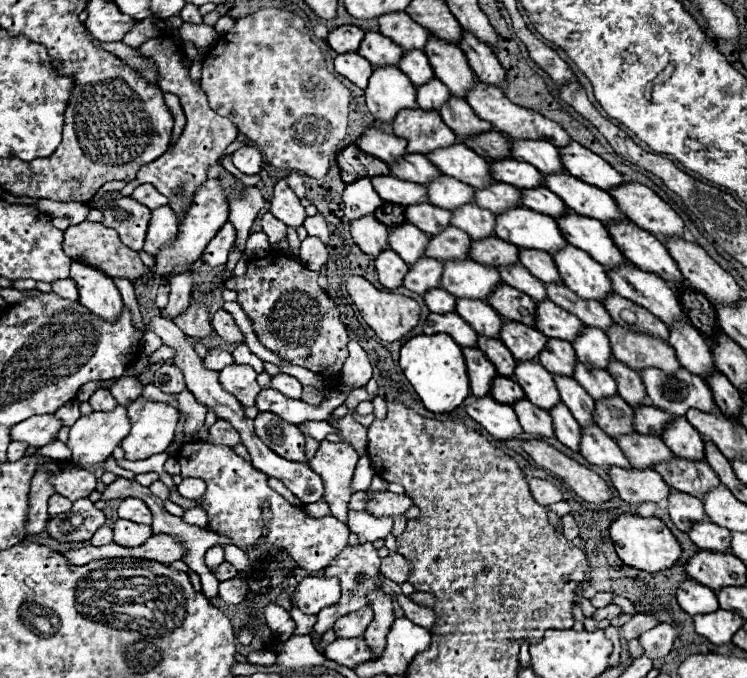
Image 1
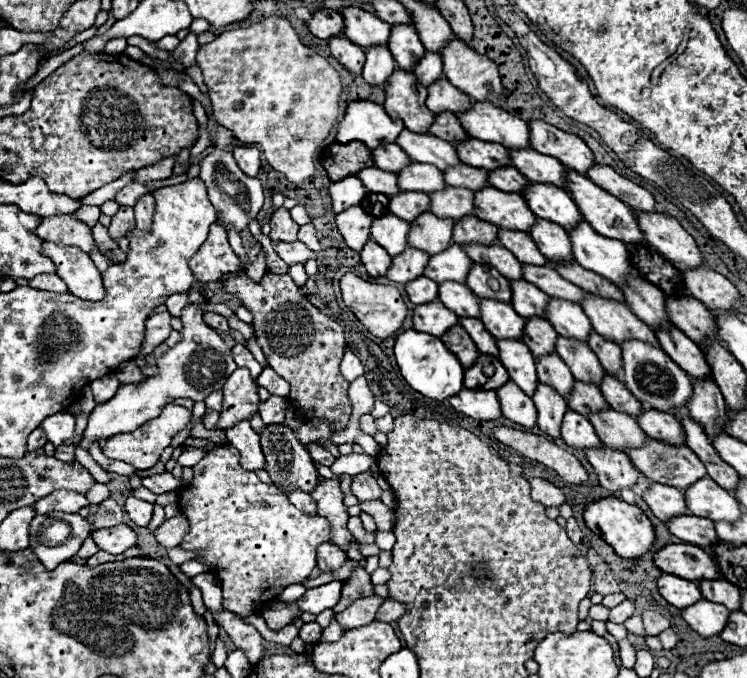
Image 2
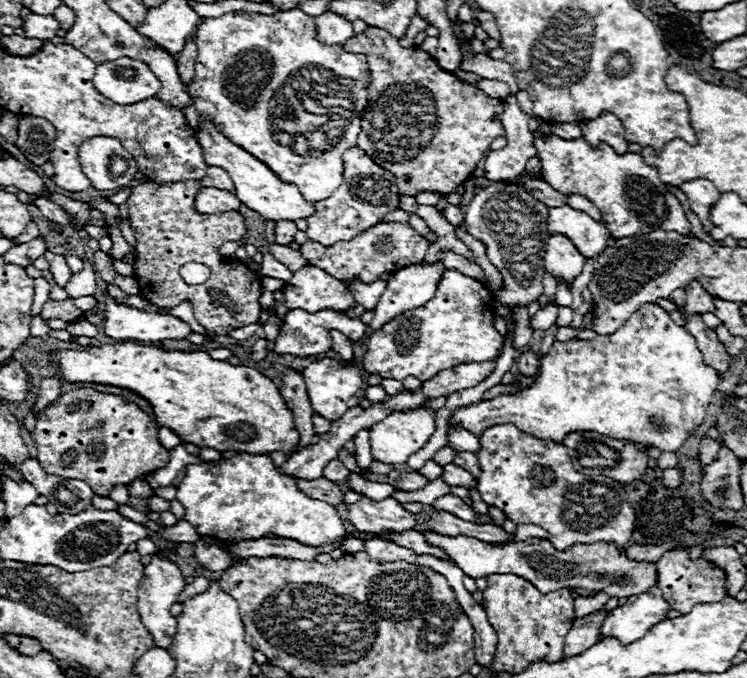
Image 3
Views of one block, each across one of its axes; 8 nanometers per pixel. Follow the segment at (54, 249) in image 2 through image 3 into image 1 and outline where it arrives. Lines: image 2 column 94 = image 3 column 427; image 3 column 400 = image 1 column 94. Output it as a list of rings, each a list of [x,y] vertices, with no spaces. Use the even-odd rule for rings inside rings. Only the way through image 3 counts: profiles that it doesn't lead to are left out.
[[[74,260],[70,264],[70,278],[78,286],[82,306],[106,320],[116,320],[120,316],[122,298],[110,276]]]

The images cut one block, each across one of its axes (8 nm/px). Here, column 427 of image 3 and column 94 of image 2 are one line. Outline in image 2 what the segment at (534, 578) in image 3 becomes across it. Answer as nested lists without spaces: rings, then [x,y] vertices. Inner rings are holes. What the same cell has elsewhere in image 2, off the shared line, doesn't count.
[[[116,524],[112,528],[100,528],[92,532],[94,542],[98,544],[100,550],[112,552],[112,554],[122,554],[124,550],[136,546],[136,532],[128,524]]]

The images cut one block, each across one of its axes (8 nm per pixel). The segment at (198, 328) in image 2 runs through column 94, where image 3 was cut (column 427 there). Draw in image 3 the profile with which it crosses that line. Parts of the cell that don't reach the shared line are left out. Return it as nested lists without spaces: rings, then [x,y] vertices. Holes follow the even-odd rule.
[[[420,406],[420,408],[406,410],[406,412],[394,412],[382,422],[374,424],[370,428],[370,448],[372,448],[374,460],[380,460],[384,464],[404,464],[408,456],[418,452],[428,442],[428,438],[434,434],[436,430],[434,418],[436,418],[436,410]]]

